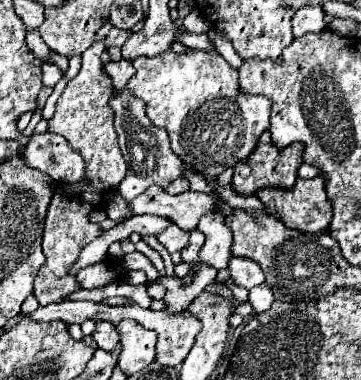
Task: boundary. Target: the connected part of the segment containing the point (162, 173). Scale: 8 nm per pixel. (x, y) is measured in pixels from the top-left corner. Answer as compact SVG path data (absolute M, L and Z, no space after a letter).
M120 60L120 62L108 62L104 64L104 70L108 72L108 76L112 78L114 88L120 90L120 94L112 100L112 108L114 108L114 126L118 132L118 140L120 140L120 148L124 154L124 160L128 164L128 172L124 176L124 180L118 186L118 192L122 194L122 198L126 200L126 218L132 218L134 212L130 208L132 200L136 196L140 196L142 192L146 192L150 186L160 186L166 188L170 182L174 182L176 178L180 178L182 172L182 160L170 150L170 140L164 128L154 128L150 124L150 120L144 114L144 106L140 100L134 100L134 96L130 96L130 92L126 92L126 80L130 80L130 76L134 76L134 68L128 60Z

